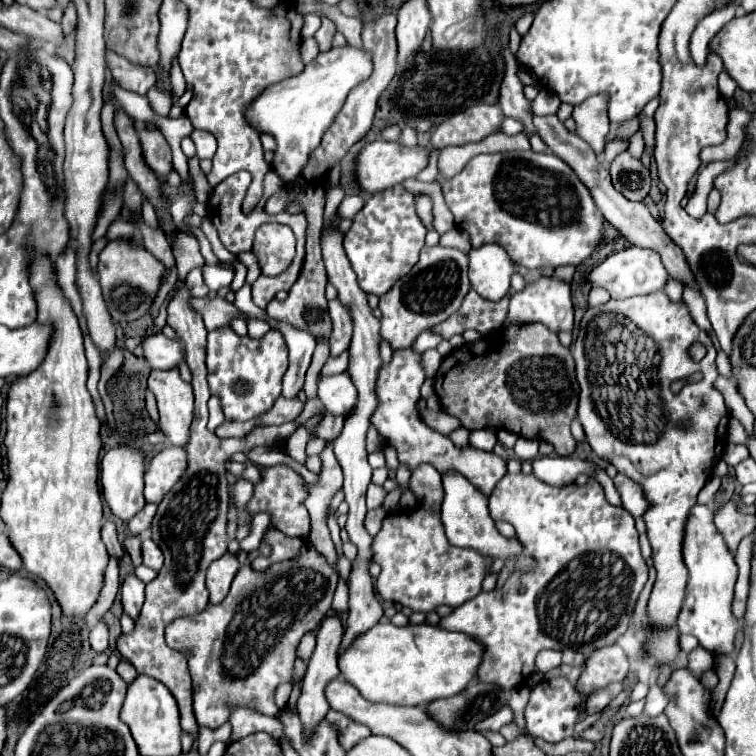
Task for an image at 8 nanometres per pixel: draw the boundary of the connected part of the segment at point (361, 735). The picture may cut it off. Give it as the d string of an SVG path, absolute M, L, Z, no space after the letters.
M329 711L327 717L325 717L339 733L339 745L349 751L357 741L369 737L369 729L365 725L357 725L355 721L349 721L349 717L345 717L343 713L337 713L337 711Z

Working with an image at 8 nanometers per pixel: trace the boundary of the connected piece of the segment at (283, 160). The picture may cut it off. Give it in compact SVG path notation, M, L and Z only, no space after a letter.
M349 45L341 49L331 49L319 53L315 61L307 63L305 69L281 83L269 85L259 93L247 107L247 121L257 133L267 133L275 139L273 151L273 171L287 183L293 183L301 177L303 167L309 161L309 155L319 145L325 129L333 123L335 113L345 103L345 97L353 85L361 83L371 73L369 55L363 49L351 49Z

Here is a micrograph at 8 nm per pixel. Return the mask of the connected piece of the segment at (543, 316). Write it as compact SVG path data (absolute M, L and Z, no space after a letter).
M541 277L535 283L529 283L523 291L513 293L509 315L505 323L527 323L527 321L539 321L549 331L561 333L573 329L573 301L571 301L571 285L555 279L555 277Z

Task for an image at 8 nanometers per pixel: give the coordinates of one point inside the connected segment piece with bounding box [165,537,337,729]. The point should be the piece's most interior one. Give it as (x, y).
(241, 650)

